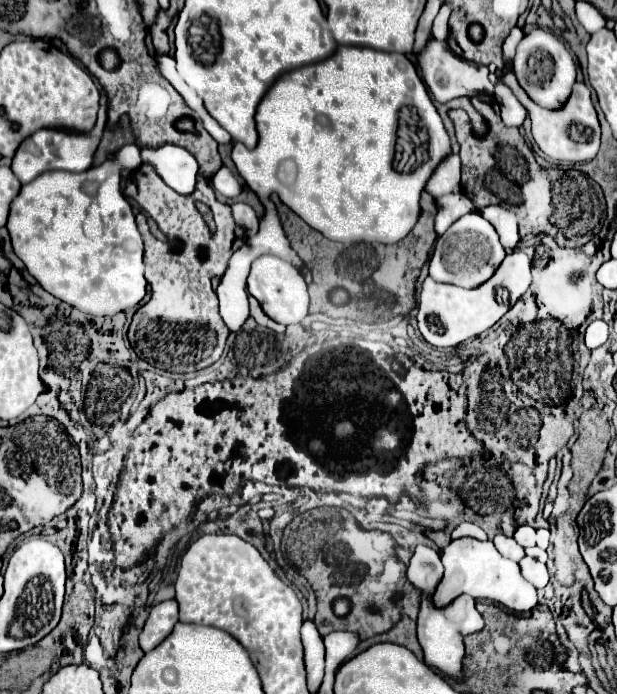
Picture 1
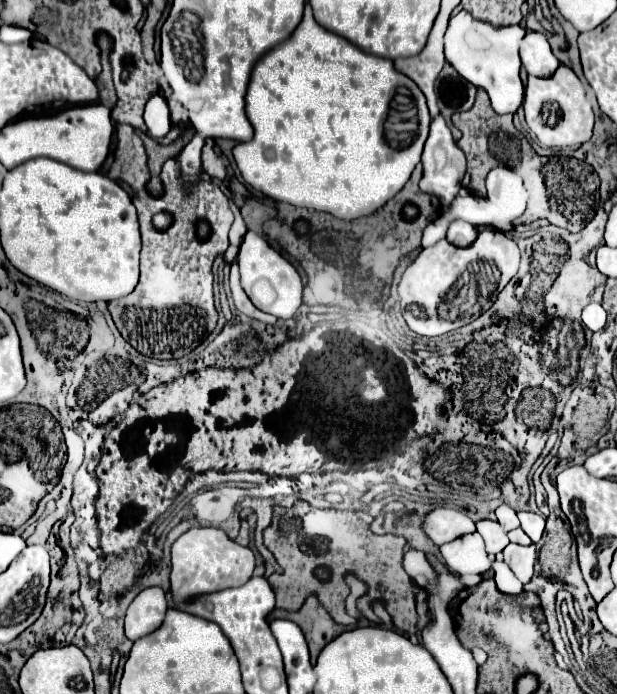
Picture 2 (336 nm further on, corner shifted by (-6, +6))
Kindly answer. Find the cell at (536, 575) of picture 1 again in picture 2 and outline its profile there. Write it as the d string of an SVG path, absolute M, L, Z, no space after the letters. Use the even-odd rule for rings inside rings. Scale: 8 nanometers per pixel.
M510 543L504 551L504 561L506 565L512 569L512 573L522 581L522 583L528 583L534 575L534 565L538 561L538 553L536 553L536 547L534 545L528 545L528 547L522 547L522 545L514 545Z

